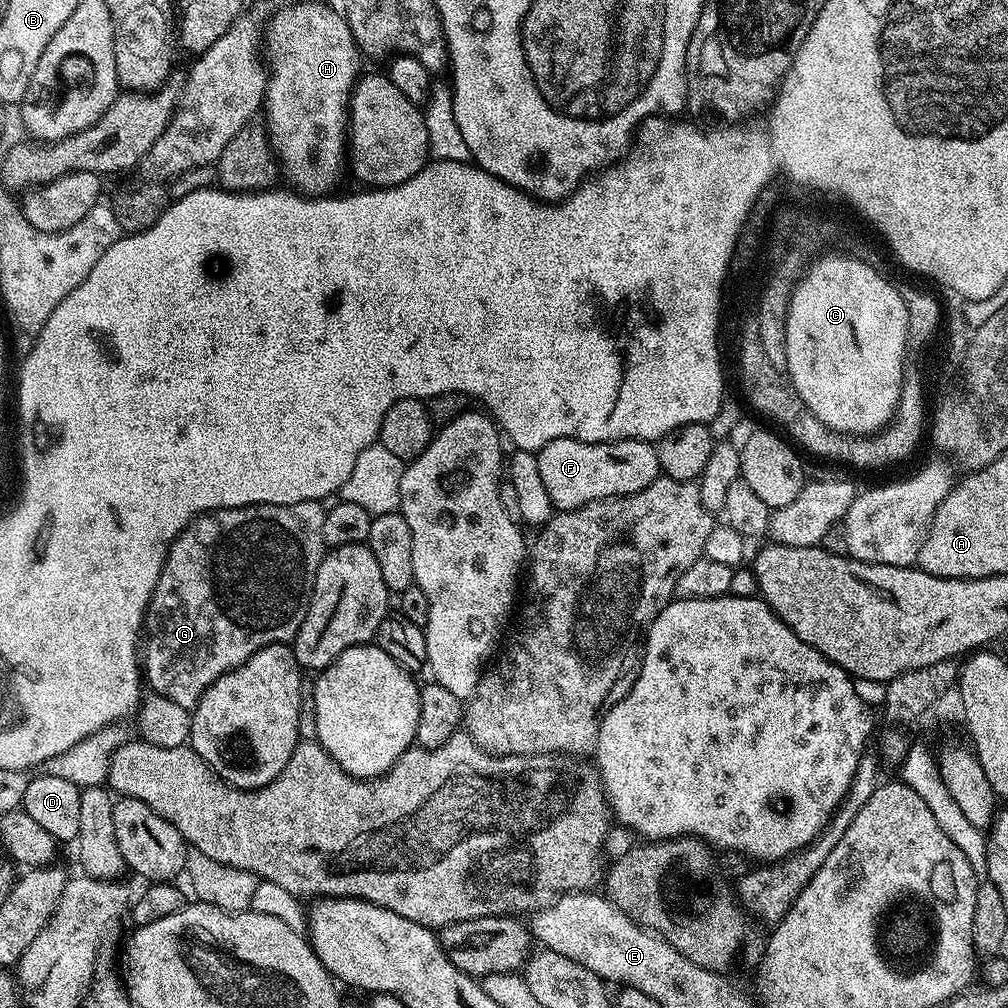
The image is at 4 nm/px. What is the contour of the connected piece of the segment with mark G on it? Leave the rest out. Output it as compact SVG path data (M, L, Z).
M318 500L294 502L293 504L255 504L245 508L218 508L214 512L206 512L203 516L188 523L184 533L168 548L168 557L160 580L154 586L154 594L148 603L146 617L146 643L142 648L142 670L146 680L152 683L151 691L164 696L170 702L189 710L196 707L202 694L222 674L242 666L258 650L271 644L288 644L295 640L298 630L308 613L308 603L312 597L312 587L318 566L326 555L326 545L322 538L322 522L326 509Z

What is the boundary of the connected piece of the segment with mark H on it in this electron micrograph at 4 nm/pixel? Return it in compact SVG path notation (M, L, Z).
M296 4L293 8L284 8L276 17L269 19L266 24L266 64L270 69L268 77L268 89L264 91L264 103L262 105L263 115L268 115L266 127L268 129L268 139L272 142L272 150L277 157L288 167L288 176L296 184L308 184L307 191L312 194L328 194L340 180L340 171L346 168L346 145L350 140L350 125L348 123L348 105L352 102L352 90L356 87L357 80L362 75L360 60L362 53L356 47L356 40L352 37L352 31L348 21L344 19L339 11L327 8L324 4Z

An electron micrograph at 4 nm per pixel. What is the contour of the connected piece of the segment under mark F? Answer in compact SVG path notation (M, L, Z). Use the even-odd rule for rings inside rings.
M558 438L540 448L536 461L552 507L561 512L594 504L598 500L641 492L661 475L658 454L647 440L610 440L606 444L587 444L574 438Z

